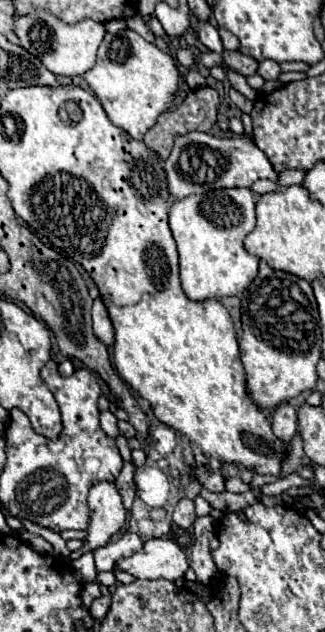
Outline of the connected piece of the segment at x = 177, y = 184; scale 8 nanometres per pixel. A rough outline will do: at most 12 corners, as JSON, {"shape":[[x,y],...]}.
{"shape":[[175,136],[163,164],[175,198],[277,180],[245,136]]}

